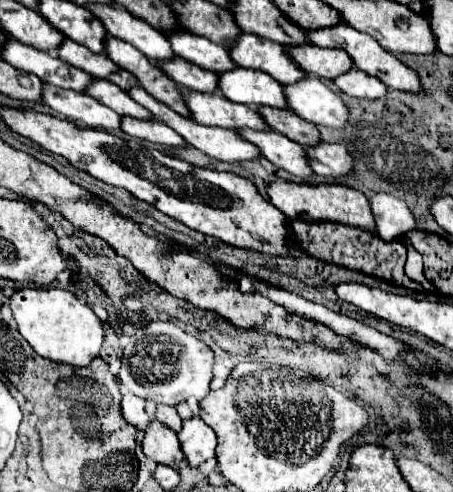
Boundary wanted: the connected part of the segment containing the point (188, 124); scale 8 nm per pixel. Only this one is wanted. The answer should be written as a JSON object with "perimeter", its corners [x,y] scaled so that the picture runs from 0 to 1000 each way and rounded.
{"perimeter":[[[294,177],[285,185],[285,193],[307,209],[316,213],[320,222],[329,222],[342,242],[360,246],[364,254],[373,254],[377,262],[386,262],[395,274],[404,274],[404,283],[426,295],[430,303],[457,311],[461,319],[470,323],[483,323],[483,327],[501,327],[501,331],[528,331],[528,327],[558,327],[558,323],[576,323],[576,311],[567,307],[567,299],[558,299],[558,291],[550,291],[545,283],[532,283],[532,274],[514,262],[483,262],[483,258],[457,258],[457,254],[439,254],[435,246],[426,242],[413,242],[413,238],[400,238],[391,230],[382,230],[373,217],[364,217],[360,209],[347,209],[347,201],[338,201],[320,181],[311,177]]]}

